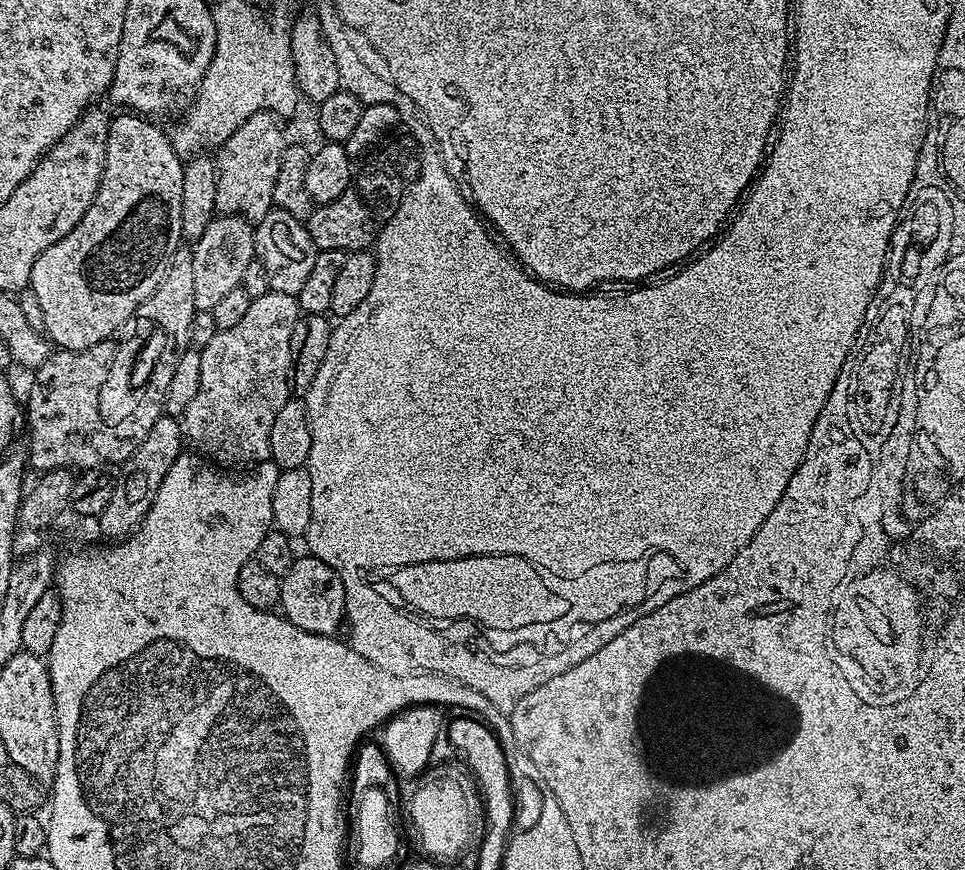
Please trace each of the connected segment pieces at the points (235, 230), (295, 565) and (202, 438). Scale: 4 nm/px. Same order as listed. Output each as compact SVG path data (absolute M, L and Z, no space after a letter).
M220 214L212 219L206 226L202 238L195 240L192 248L196 309L210 312L229 290L240 287L242 274L246 274L246 266L250 266L255 254L256 234L249 221L235 214Z
M311 554L303 555L297 555L293 559L290 570L281 579L279 611L284 619L301 628L303 632L336 636L346 620L342 578L338 578L335 569L326 566L324 560L319 560Z
M270 290L262 298L252 301L242 322L230 326L230 330L217 330L214 338L210 338L210 342L199 349L202 376L198 381L198 394L194 394L190 406L186 406L182 431L187 443L193 444L197 448L193 449L201 457L220 466L255 466L269 459L270 426L274 426L274 417L290 398L290 338L294 338L294 326L300 321L301 315L300 304L294 296Z

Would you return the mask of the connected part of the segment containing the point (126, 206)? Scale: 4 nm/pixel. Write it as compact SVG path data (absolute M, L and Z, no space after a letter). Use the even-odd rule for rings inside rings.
M139 114L120 115L124 116L113 115L108 121L102 178L82 222L66 238L42 250L34 262L30 290L42 305L43 331L60 350L81 352L113 336L118 326L154 294L182 244L182 158L174 150L169 133L156 125L159 123Z

